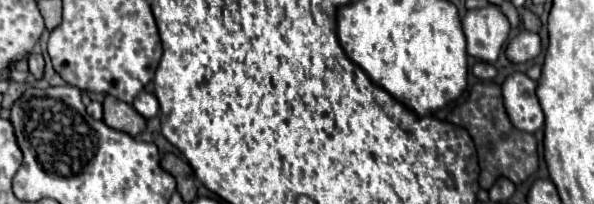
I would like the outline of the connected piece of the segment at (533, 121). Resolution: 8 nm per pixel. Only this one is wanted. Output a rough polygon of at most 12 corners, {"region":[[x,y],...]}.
{"region":[[508,75],[502,83],[506,113],[516,129],[544,125],[536,81]]}

